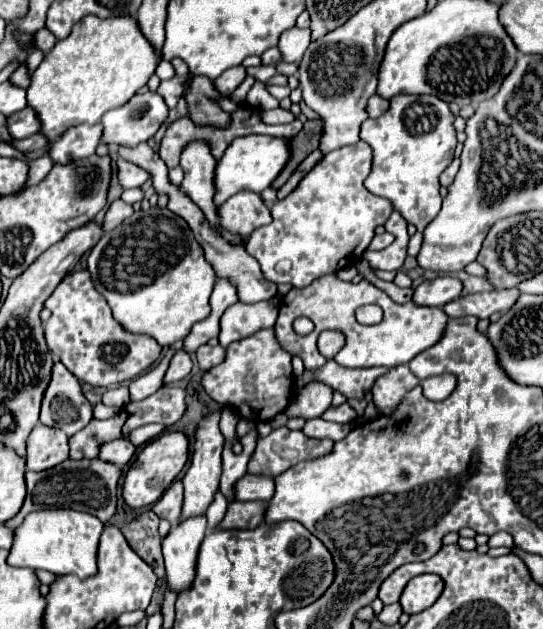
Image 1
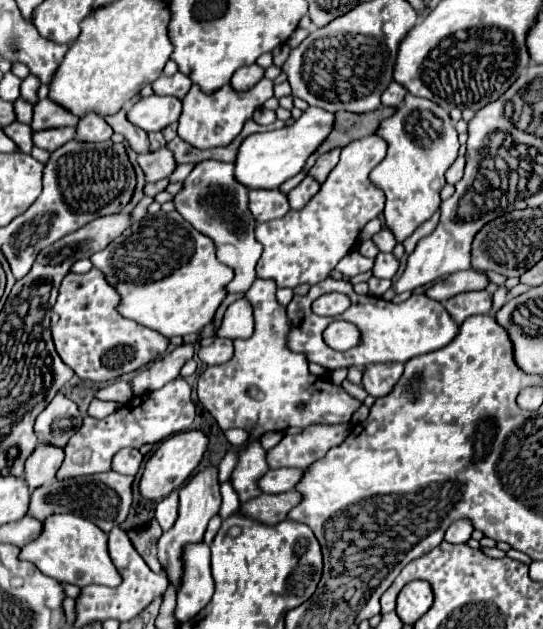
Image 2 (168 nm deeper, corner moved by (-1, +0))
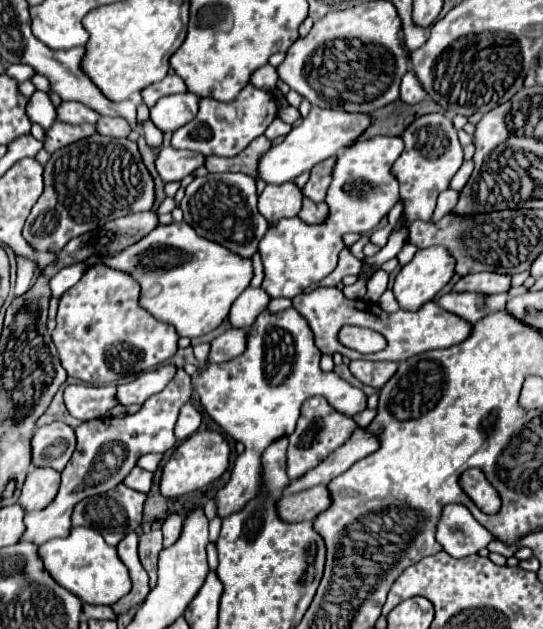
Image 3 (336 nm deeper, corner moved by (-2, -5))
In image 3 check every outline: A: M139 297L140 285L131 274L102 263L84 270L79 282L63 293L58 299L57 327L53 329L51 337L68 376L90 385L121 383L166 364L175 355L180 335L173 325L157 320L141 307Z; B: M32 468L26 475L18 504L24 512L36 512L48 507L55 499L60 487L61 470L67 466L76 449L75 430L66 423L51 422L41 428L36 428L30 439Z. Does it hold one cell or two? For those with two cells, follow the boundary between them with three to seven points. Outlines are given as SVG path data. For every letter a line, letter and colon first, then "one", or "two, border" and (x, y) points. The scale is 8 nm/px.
A: one
B: two, border (32, 466), (54, 468), (59, 472)

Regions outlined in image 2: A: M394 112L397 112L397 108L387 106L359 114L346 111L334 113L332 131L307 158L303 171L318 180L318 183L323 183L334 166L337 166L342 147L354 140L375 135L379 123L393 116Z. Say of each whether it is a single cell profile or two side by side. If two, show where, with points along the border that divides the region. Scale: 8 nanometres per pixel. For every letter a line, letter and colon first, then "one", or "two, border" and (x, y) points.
A: two, border (341, 147), (336, 146), (323, 153), (307, 172)

